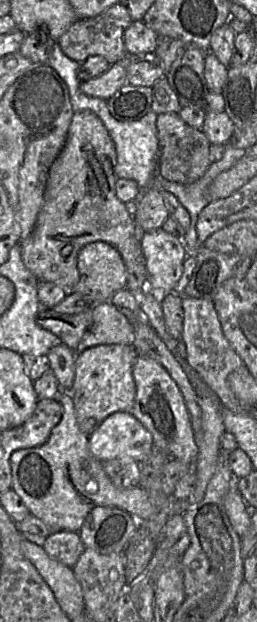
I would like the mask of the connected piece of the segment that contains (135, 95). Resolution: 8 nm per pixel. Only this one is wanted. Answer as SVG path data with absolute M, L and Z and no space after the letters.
M123 85L108 100L110 114L118 121L138 121L151 111L152 87Z

